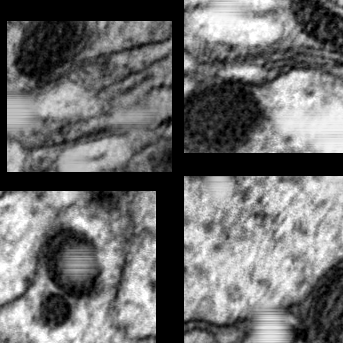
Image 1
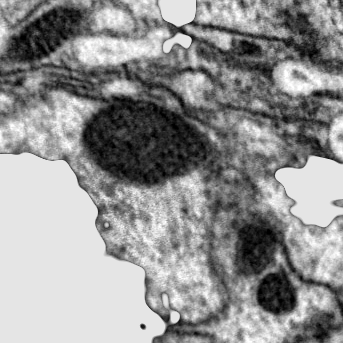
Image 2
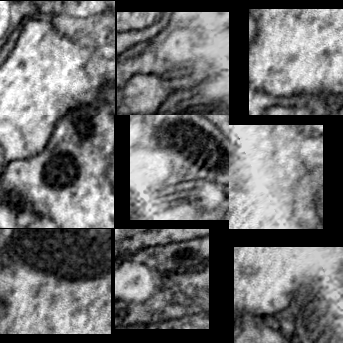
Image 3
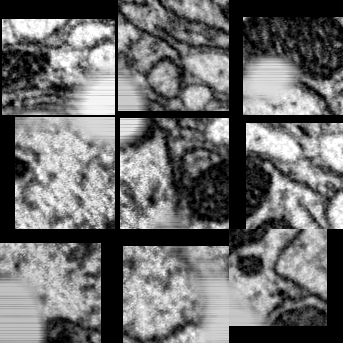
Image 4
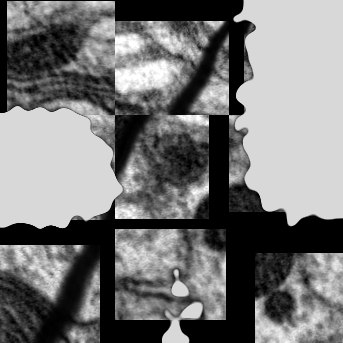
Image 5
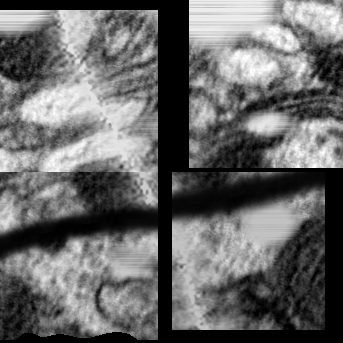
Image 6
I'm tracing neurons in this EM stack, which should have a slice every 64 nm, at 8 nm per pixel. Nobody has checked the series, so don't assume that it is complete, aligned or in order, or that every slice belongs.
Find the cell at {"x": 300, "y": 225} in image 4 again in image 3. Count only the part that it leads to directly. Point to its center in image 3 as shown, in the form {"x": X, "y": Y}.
{"x": 68, "y": 185}

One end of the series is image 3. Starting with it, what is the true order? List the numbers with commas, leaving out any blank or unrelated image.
3, 2, 1, 5, 6, 4

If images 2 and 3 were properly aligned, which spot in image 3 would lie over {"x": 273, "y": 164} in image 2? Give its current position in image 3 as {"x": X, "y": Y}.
{"x": 65, "y": 42}

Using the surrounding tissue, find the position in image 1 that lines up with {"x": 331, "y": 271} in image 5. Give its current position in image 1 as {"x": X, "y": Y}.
{"x": 5, "y": 273}

